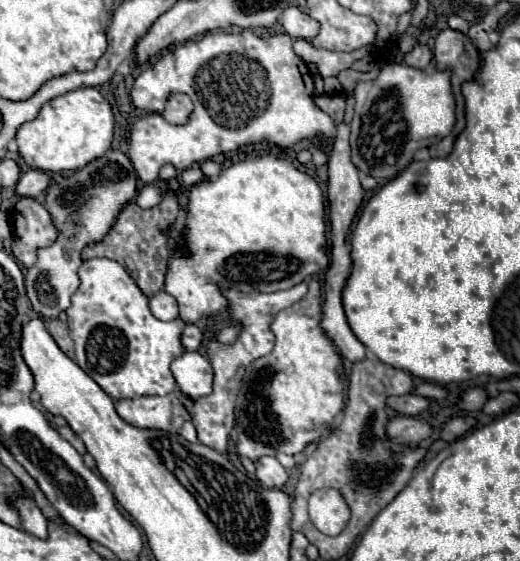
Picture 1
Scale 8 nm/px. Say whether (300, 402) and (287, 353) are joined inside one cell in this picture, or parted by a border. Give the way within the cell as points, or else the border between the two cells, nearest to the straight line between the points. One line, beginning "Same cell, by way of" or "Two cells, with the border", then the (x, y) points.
Same cell, by way of (300, 367)

